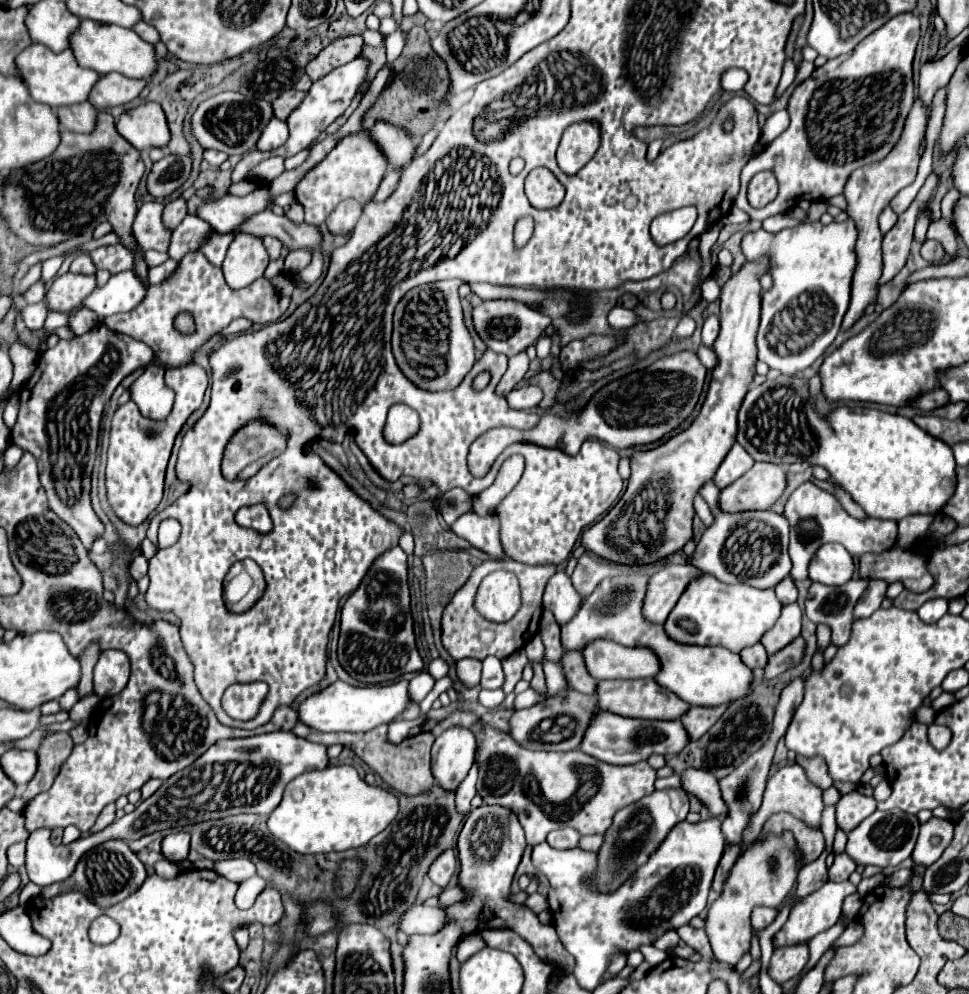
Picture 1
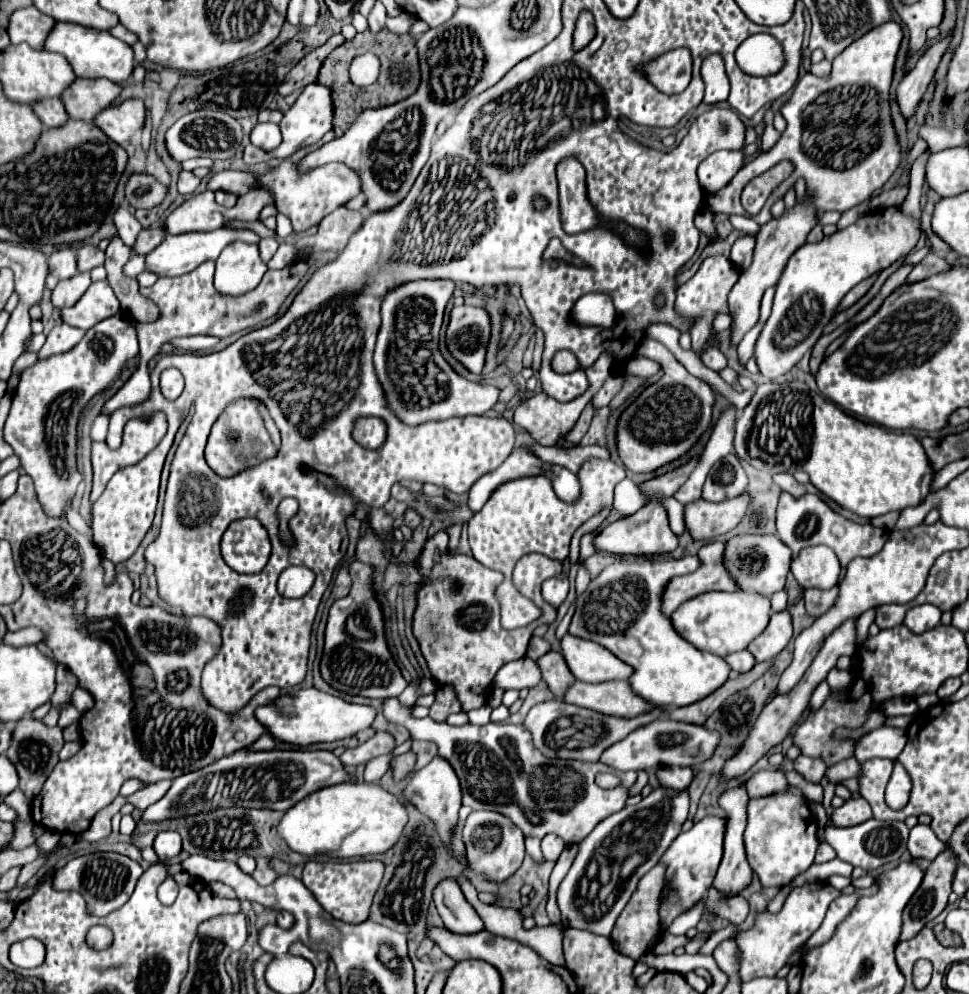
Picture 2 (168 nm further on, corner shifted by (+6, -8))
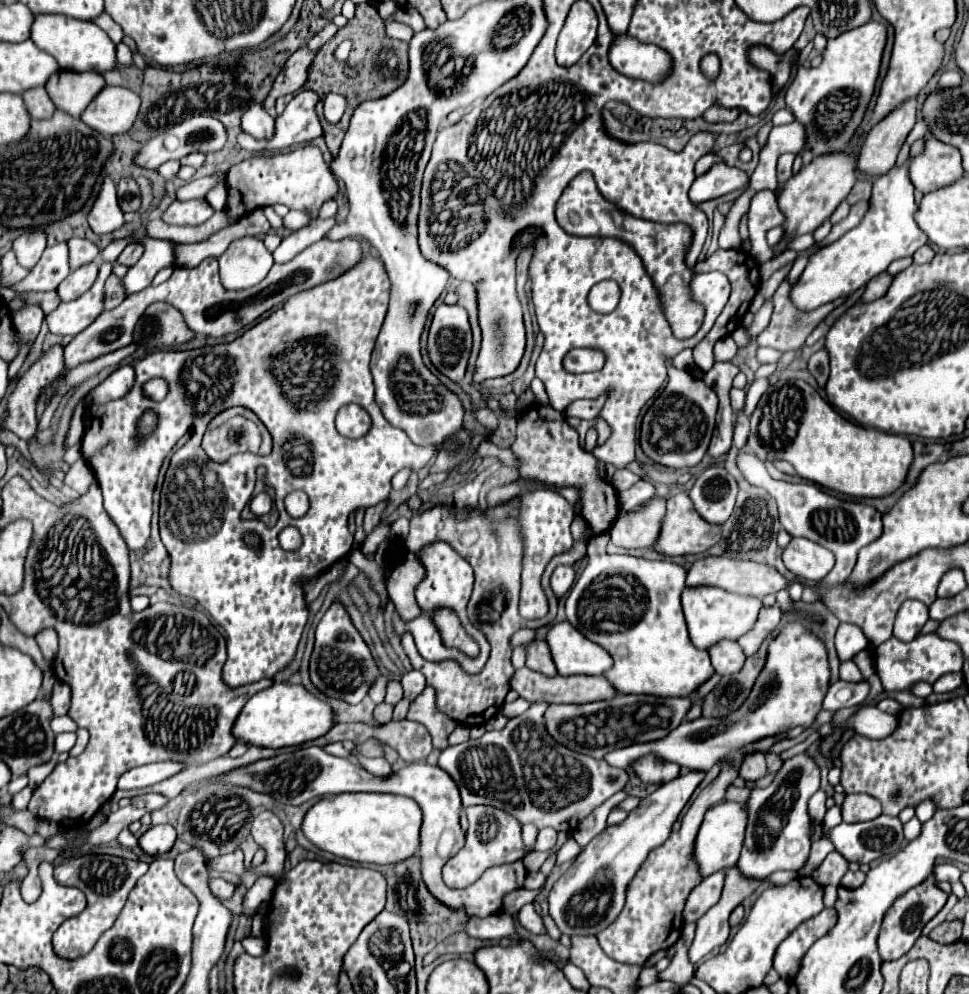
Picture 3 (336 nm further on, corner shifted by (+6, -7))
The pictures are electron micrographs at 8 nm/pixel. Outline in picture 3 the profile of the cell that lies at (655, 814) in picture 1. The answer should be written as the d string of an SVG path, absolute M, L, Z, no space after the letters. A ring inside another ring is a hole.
M688 771L686 775L680 775L668 783L664 783L660 789L656 789L652 795L640 801L640 805L628 813L628 819L622 825L616 827L606 827L598 837L594 837L588 847L582 849L582 853L576 857L572 867L554 883L554 887L548 893L548 907L550 907L550 917L558 925L558 929L566 935L596 935L598 931L606 929L622 911L624 899L626 899L626 887L630 879L636 875L638 867L644 863L646 855L662 845L668 835L672 833L672 825L678 819L682 807L688 803L690 795L694 789L704 781L706 773L704 771ZM594 885L608 885L612 891L612 899L606 907L606 913L600 921L568 921L568 907L574 895L584 893L586 889Z

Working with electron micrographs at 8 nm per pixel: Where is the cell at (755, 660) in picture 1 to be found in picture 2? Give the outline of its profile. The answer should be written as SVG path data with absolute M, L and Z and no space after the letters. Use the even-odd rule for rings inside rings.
M742 650L742 652L738 652L738 654L734 652L734 654L726 656L726 662L730 664L732 670L738 670L738 672L748 672L748 670L752 670L752 666L756 664L754 656L752 656L748 650Z

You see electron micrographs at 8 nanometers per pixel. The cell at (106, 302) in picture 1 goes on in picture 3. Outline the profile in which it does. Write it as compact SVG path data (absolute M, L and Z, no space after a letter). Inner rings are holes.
M102 263L96 283L90 291L86 291L76 301L60 303L50 315L45 316L45 321L54 335L78 335L84 331L100 313L102 313L102 291L104 281L112 273L112 263Z

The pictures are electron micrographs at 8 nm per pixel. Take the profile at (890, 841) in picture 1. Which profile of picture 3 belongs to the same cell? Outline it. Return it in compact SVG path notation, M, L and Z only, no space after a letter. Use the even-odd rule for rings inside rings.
M888 815L854 825L840 823L828 835L840 855L858 863L870 863L878 857L896 853L904 845L900 819Z

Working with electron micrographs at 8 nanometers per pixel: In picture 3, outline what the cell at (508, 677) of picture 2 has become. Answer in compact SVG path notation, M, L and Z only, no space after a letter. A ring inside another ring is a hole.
M522 667L514 673L512 677L512 689L526 701L536 703L536 701L546 701L546 703L590 703L590 701L598 701L598 699L608 699L610 695L616 695L614 687L610 687L610 683L606 683L606 679L602 675L592 677L592 675L570 675L570 677L562 677L562 675L554 675L554 677L546 677L538 671L530 671L528 667Z

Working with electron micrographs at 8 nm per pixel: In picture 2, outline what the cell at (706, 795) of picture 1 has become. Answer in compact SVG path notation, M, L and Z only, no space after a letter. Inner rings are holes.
M662 768L658 772L660 784L672 790L688 790L690 784L694 782L694 772L692 768Z

